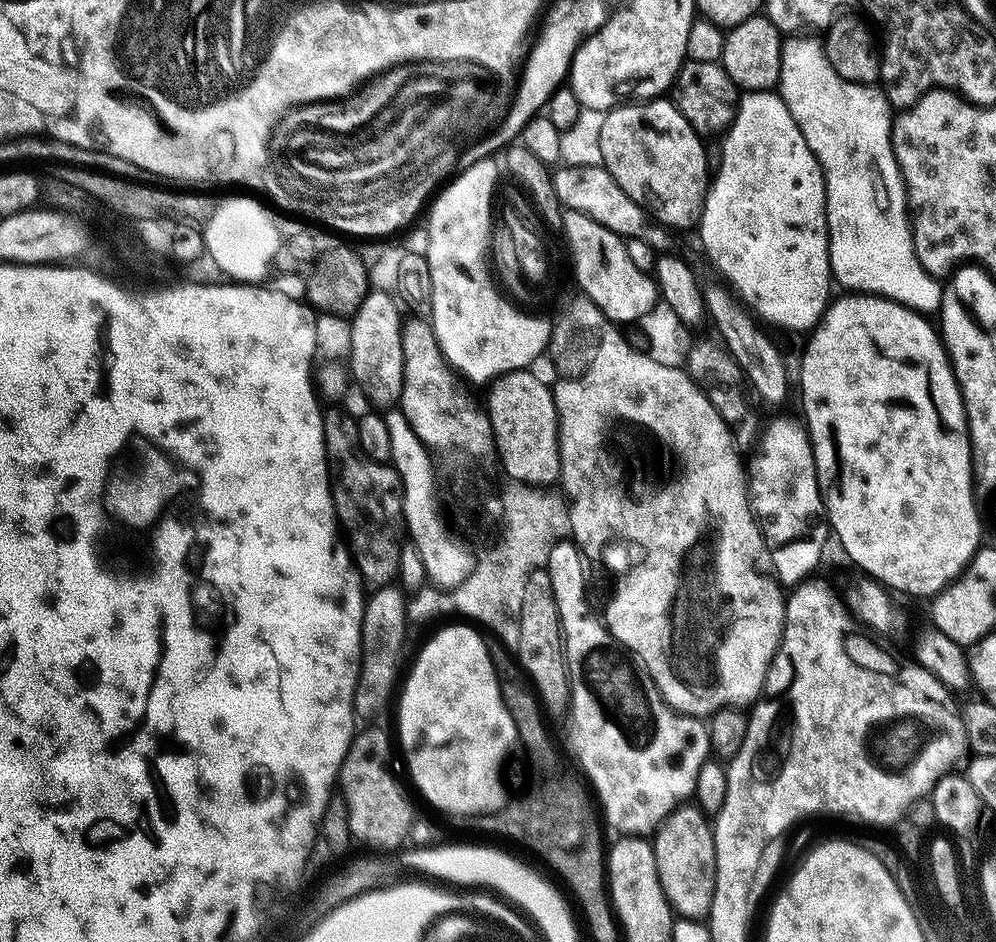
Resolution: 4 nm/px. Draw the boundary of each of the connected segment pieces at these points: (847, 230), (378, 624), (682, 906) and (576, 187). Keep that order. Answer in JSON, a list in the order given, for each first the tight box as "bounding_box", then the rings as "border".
[{"bounding_box":[778,34,944,314],"border":[[[792,34],[784,40],[784,49],[780,59],[780,82],[778,85],[778,95],[786,102],[794,122],[798,122],[798,130],[806,138],[806,146],[818,158],[820,169],[824,171],[824,189],[826,190],[826,218],[828,219],[828,257],[832,267],[832,278],[837,285],[840,284],[852,294],[871,294],[885,300],[895,300],[897,304],[905,304],[907,308],[913,308],[915,312],[921,314],[939,313],[940,302],[944,298],[944,289],[941,281],[937,277],[930,275],[918,262],[918,254],[914,250],[912,241],[912,225],[910,223],[910,209],[908,206],[908,193],[904,186],[904,179],[900,176],[900,167],[894,158],[892,149],[892,121],[894,119],[894,109],[888,103],[888,97],[884,95],[879,87],[871,84],[855,84],[838,74],[834,66],[830,66],[830,58],[824,52],[824,45],[819,39],[816,40],[812,34]]]},{"bounding_box":[353,587,410,717],"border":[[[399,587],[375,589],[364,601],[362,634],[360,635],[360,677],[356,683],[353,708],[357,717],[376,716],[388,704],[398,688],[396,675],[400,672],[400,651],[404,648],[404,631],[410,627],[406,596]]]},{"bounding_box":[651,806,716,921],"border":[[[681,806],[662,821],[651,841],[658,866],[658,882],[673,913],[685,920],[703,921],[714,902],[716,847],[712,830],[709,817],[699,807]]]},{"bounding_box":[553,165,671,254],"border":[[[563,165],[553,173],[555,192],[565,209],[586,213],[611,232],[618,233],[625,239],[646,242],[658,254],[670,251],[666,240],[671,229],[653,222],[652,218],[616,182],[612,175],[600,165],[598,167],[570,167]]]}]

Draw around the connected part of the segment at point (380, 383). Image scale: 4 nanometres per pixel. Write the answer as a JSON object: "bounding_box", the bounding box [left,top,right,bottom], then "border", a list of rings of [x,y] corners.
{"bounding_box":[350,291,405,410],"border":[[[369,291],[355,315],[351,317],[352,350],[350,376],[376,410],[392,410],[400,403],[405,362],[402,358],[401,305],[391,292]]]}

